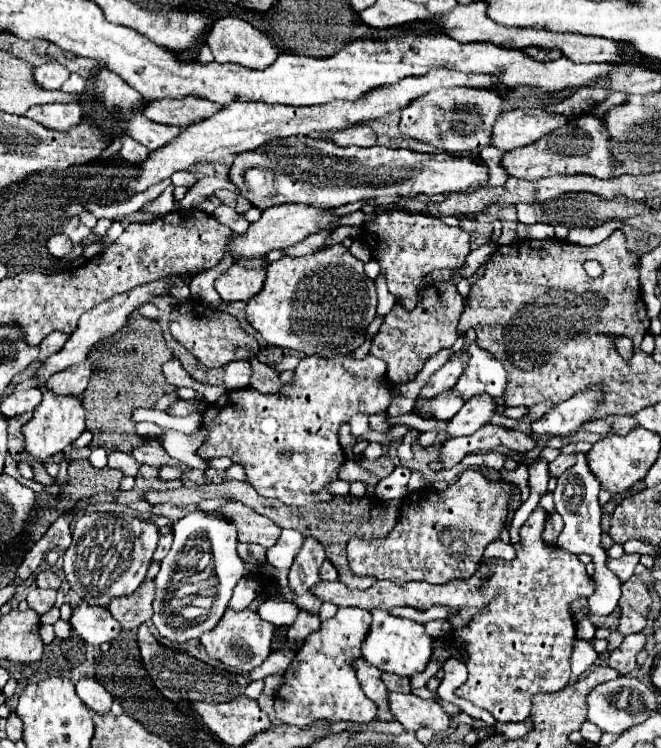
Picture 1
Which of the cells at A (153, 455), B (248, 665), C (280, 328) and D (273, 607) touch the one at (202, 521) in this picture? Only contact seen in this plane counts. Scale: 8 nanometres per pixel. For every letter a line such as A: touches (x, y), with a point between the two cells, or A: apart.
A: apart
B: touches (215, 624)
C: apart
D: apart

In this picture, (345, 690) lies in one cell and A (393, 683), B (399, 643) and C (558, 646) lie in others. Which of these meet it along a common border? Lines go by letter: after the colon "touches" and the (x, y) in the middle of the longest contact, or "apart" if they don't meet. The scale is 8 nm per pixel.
A: apart
B: touches (366, 633)
C: touches (355, 607)

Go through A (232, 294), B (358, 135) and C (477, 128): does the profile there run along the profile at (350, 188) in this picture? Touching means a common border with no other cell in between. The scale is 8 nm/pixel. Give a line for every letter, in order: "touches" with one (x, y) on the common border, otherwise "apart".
A: apart
B: touches (350, 145)
C: touches (449, 152)

